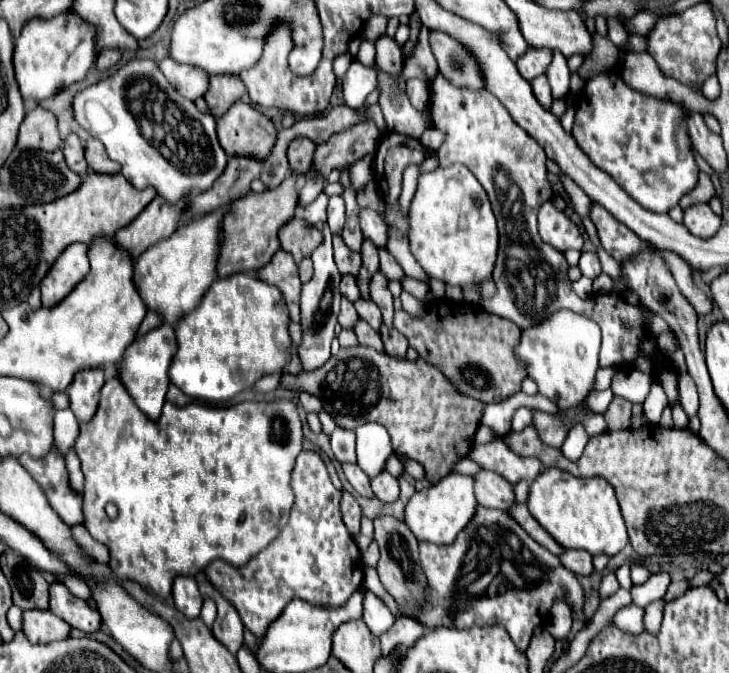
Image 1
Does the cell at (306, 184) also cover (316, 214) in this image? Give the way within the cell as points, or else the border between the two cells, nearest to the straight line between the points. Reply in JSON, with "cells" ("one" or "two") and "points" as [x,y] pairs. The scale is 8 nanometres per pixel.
{"cells":"two","points":[[300,210],[309,205],[309,203],[312,203],[318,197],[318,192],[321,192],[323,190]]}

